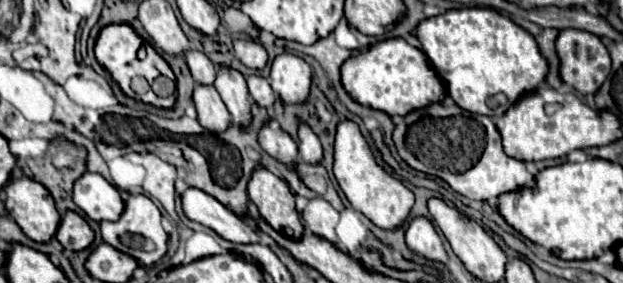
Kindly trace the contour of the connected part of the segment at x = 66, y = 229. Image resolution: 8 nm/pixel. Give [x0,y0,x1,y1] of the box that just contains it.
[56,211,94,251]

